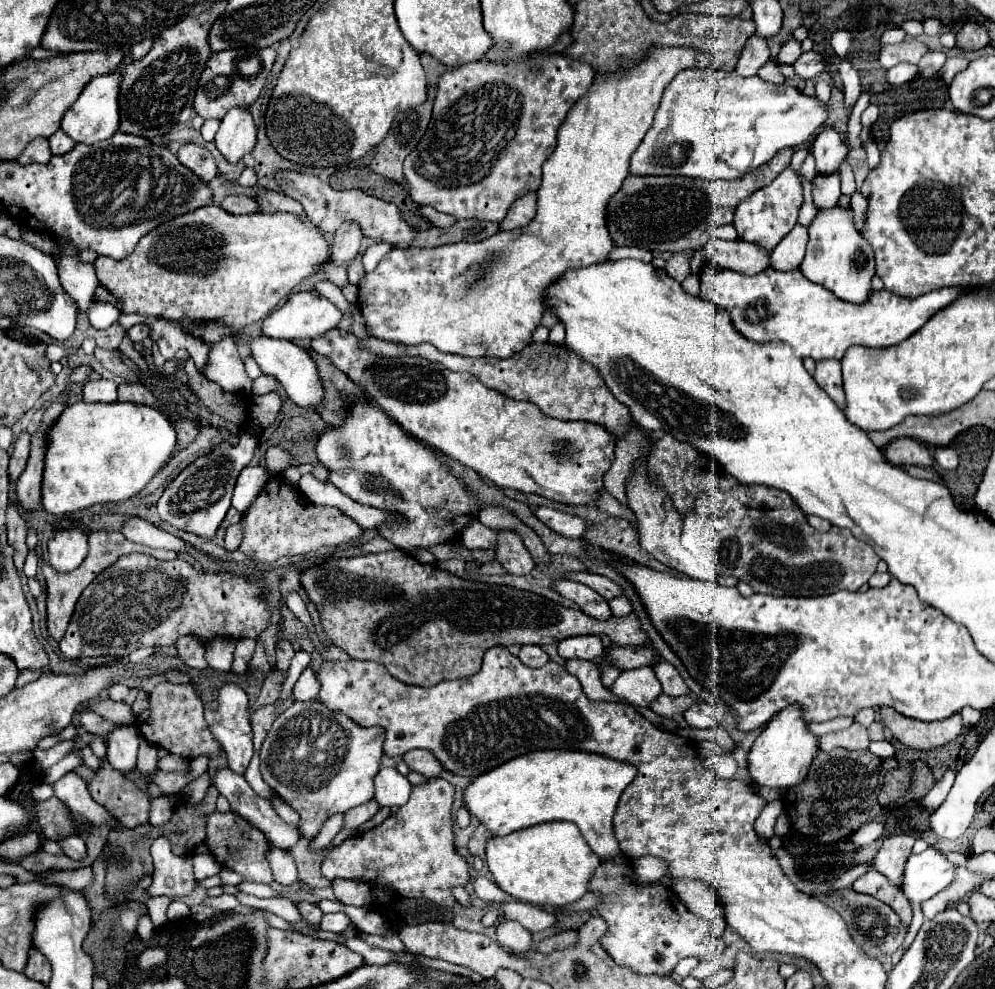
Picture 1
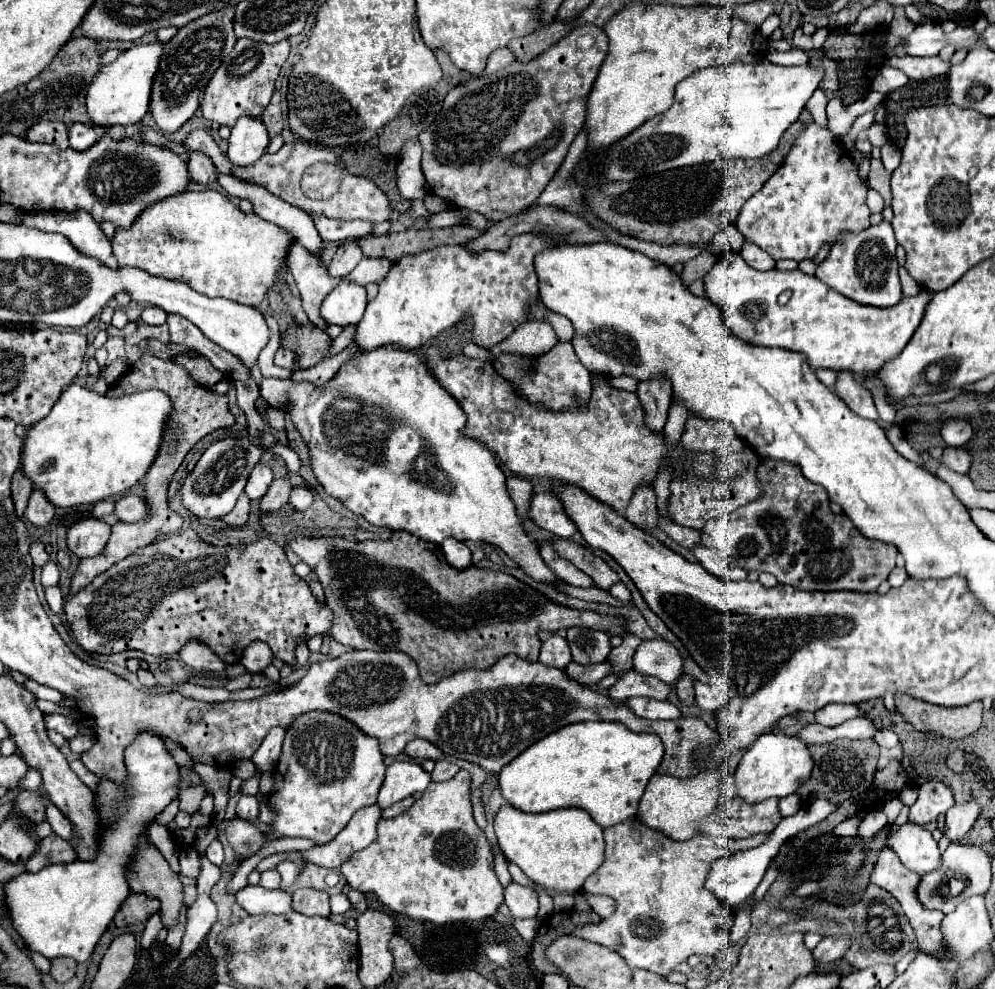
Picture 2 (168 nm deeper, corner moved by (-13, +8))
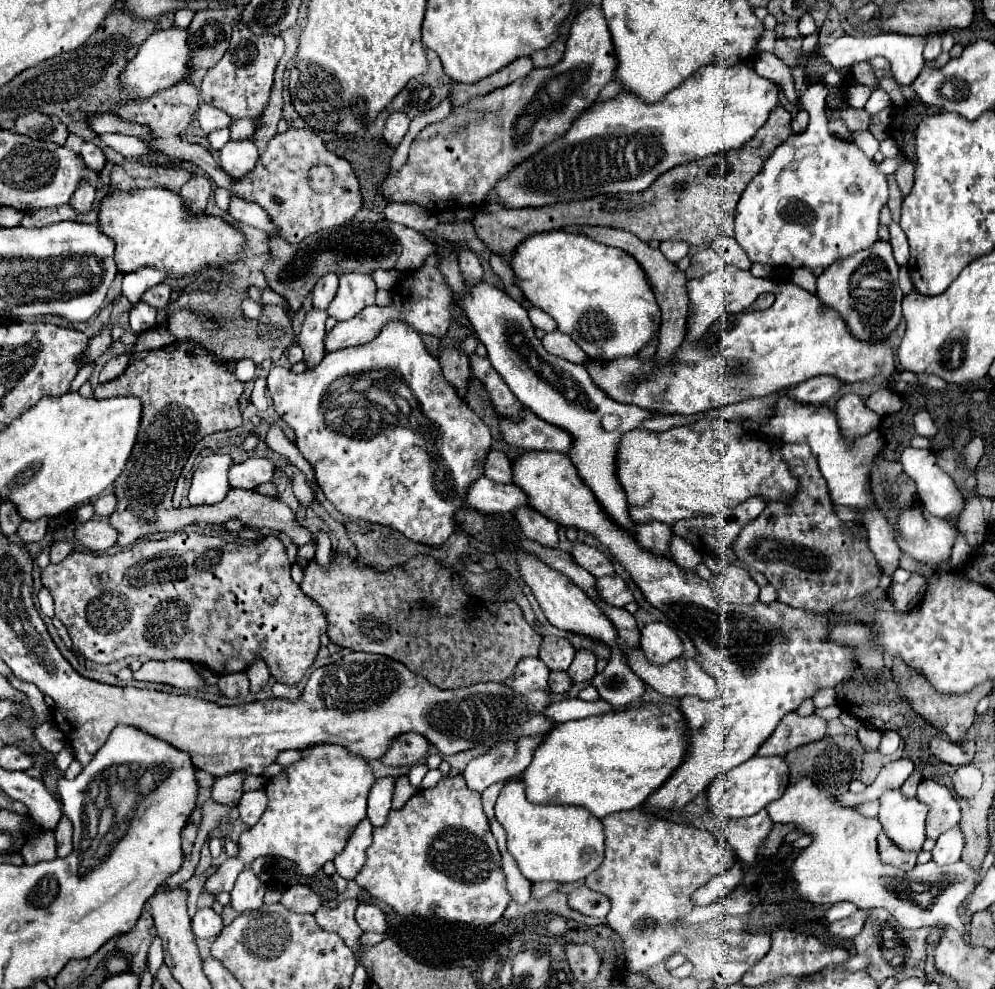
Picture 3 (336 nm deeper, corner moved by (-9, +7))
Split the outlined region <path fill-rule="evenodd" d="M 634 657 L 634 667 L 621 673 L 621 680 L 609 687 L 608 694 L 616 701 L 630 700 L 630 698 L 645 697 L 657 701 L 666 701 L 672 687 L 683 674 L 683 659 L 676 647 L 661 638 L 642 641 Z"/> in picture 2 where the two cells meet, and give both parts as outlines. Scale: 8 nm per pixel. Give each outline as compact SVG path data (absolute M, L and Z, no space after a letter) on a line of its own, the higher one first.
M661 638L642 641L634 657L633 669L673 684L683 674L683 659L676 647Z
M633 668L621 673L621 680L607 690L609 696L616 701L630 700L630 698L636 697L666 701L672 693L670 684L655 677L641 675Z

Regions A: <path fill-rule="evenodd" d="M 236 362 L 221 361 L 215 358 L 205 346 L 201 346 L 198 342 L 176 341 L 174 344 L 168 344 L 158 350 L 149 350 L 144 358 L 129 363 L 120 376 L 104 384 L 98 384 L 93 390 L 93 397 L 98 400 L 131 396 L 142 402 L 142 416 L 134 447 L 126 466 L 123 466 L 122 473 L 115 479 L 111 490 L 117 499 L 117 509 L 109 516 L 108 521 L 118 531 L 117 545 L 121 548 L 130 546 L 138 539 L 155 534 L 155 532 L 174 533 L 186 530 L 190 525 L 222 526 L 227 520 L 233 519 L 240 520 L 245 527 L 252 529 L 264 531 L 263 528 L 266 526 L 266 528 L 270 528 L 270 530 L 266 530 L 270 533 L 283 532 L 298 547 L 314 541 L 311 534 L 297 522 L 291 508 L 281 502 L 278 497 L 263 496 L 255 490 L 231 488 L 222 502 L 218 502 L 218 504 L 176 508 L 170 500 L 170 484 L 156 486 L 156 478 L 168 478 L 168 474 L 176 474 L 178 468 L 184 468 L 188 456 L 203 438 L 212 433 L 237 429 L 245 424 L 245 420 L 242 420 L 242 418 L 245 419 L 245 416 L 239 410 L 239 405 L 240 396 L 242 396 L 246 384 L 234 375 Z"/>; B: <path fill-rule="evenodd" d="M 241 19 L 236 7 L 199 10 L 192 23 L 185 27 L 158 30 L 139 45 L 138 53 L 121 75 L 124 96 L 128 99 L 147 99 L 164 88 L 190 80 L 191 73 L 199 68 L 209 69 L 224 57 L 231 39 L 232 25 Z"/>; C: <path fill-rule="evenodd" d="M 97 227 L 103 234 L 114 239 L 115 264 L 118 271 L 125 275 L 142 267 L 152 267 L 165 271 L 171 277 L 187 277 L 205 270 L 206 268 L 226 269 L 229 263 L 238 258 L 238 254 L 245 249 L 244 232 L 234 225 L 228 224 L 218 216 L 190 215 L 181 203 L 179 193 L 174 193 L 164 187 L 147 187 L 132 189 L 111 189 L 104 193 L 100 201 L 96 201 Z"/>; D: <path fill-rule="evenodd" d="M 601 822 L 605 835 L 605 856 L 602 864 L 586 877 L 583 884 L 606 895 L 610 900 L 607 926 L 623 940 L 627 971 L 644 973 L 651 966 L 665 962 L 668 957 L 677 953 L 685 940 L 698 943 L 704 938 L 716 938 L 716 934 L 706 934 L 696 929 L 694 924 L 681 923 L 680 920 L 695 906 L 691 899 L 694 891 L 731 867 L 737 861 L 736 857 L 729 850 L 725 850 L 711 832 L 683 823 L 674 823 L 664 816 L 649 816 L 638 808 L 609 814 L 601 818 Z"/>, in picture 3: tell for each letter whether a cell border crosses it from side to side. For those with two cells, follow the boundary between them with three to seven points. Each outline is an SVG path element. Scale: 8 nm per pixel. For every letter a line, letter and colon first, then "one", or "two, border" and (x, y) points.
A: one
B: two, border (186, 26), (190, 38), (188, 42), (192, 52), (190, 66), (193, 70)
C: one
D: one

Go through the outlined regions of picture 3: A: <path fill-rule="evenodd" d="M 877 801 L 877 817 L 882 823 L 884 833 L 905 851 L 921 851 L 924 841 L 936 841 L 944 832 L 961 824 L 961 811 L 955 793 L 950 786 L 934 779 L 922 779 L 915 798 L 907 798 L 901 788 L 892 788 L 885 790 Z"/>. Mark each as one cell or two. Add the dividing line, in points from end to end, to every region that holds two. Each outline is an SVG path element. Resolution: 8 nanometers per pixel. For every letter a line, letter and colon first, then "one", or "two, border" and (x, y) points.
A: two, border (916, 797), (929, 808), (924, 821), (924, 832), (927, 838)

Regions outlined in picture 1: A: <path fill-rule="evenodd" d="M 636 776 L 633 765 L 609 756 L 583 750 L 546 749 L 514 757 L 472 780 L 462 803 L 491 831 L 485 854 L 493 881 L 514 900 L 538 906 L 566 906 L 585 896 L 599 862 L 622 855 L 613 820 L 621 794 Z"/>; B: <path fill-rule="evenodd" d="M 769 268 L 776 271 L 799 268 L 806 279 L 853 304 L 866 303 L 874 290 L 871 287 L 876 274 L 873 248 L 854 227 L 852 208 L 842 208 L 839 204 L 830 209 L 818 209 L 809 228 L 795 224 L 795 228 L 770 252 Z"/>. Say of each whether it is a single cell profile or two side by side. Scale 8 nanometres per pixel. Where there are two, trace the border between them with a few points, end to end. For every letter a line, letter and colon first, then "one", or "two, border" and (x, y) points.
A: two, border (492, 836), (504, 835), (540, 822), (567, 820), (576, 826), (600, 861)
B: two, border (808, 228), (805, 252), (799, 267)

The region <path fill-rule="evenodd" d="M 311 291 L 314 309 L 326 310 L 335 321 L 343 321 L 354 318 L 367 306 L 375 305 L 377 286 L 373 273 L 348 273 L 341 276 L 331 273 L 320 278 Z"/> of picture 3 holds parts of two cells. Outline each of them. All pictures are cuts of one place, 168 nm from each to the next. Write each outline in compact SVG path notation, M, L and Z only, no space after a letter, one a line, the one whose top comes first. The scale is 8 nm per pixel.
M334 273L325 274L325 277L320 278L312 289L312 304L317 310L326 310L330 307L330 303L334 301L339 287L339 278Z
M348 273L339 278L339 287L334 301L328 308L335 321L349 320L367 306L375 305L377 293L373 273Z

